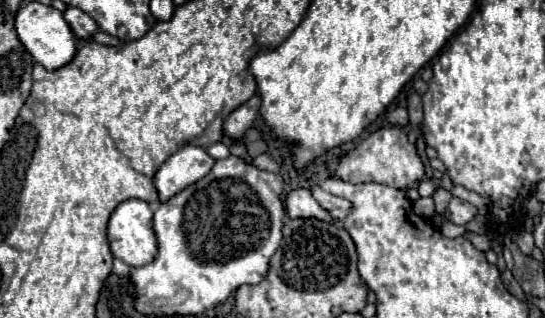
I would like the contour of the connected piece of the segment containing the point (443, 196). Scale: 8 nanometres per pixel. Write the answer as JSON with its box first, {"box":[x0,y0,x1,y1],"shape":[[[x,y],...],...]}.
{"box":[433,188,453,214],"shape":[[[439,188],[439,190],[433,194],[433,200],[435,200],[435,212],[437,212],[437,214],[445,212],[445,208],[447,208],[447,204],[449,204],[449,200],[451,200],[451,198],[453,198],[453,196],[451,196],[451,192],[449,192],[449,190]]]}

